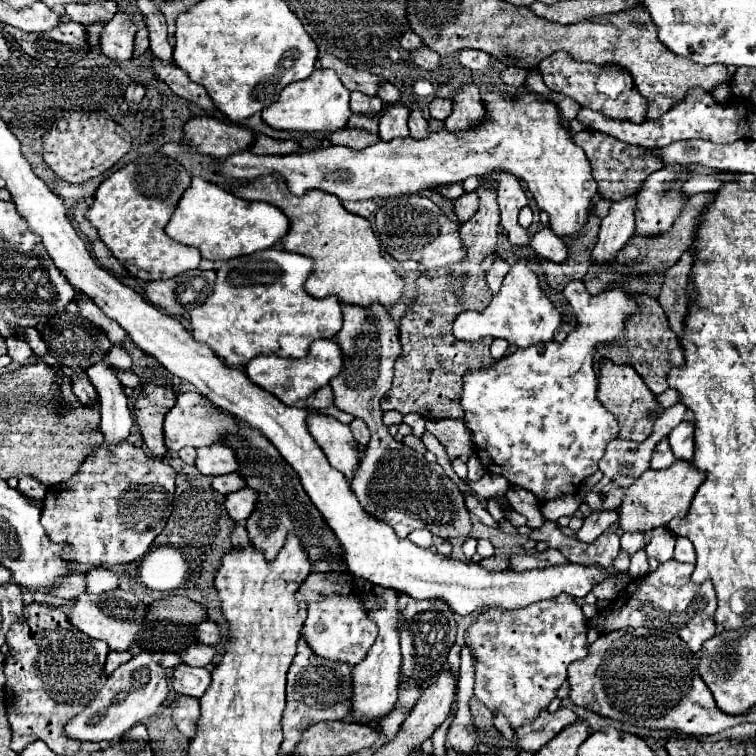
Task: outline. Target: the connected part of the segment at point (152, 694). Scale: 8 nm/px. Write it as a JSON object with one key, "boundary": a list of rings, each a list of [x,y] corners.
{"boundary":[[[141,652],[133,656],[127,664],[119,666],[109,676],[107,684],[99,690],[95,700],[91,700],[91,704],[87,704],[87,708],[79,716],[67,722],[65,736],[79,742],[111,742],[141,720],[149,718],[153,712],[157,712],[161,702],[167,698],[167,692],[169,680],[165,668],[159,666],[155,654]]]}

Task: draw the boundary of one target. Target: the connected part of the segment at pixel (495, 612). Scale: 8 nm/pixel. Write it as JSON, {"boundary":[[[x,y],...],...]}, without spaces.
{"boundary":[[[567,594],[555,600],[531,604],[529,608],[521,610],[489,608],[477,618],[475,624],[467,628],[465,644],[471,648],[475,658],[475,696],[491,712],[503,712],[511,726],[519,726],[527,720],[533,720],[549,706],[557,688],[567,680],[567,666],[587,656],[587,618],[583,616],[581,606],[575,604],[575,598]]]}

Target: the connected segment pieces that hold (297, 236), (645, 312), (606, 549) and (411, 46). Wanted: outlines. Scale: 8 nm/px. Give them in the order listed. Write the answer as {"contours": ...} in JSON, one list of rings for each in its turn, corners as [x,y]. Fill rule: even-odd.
{"contours":[[[[261,176],[249,180],[233,190],[233,194],[245,200],[269,202],[289,218],[289,232],[283,236],[281,244],[283,250],[313,258],[315,264],[305,282],[305,292],[311,296],[323,298],[333,294],[341,302],[357,306],[369,306],[373,300],[379,300],[387,308],[399,300],[405,282],[383,258],[379,240],[373,234],[369,220],[347,212],[335,196],[327,196],[327,192],[305,192],[299,198],[291,196],[281,176]]],[[[637,294],[637,306],[639,312],[627,316],[627,324],[623,330],[623,336],[619,336],[613,342],[597,344],[597,352],[603,358],[609,358],[615,364],[627,364],[637,370],[637,374],[643,378],[643,382],[649,386],[653,394],[665,392],[667,386],[667,374],[673,366],[683,364],[683,350],[679,348],[679,340],[675,332],[669,328],[667,316],[659,302],[649,294]]],[[[555,522],[547,524],[545,532],[551,538],[551,548],[561,550],[561,554],[575,564],[595,564],[595,566],[607,568],[613,564],[613,558],[619,554],[617,534],[601,534],[595,542],[583,544],[577,538],[563,536]]],[[[409,30],[409,32],[403,32],[403,38],[401,38],[399,44],[401,44],[405,50],[417,50],[417,48],[423,46],[423,40],[421,40],[413,30]]]]}

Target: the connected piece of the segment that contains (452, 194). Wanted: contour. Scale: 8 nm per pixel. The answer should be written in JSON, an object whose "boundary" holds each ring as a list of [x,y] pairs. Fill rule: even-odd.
{"boundary":[[[447,184],[447,186],[443,186],[443,188],[433,188],[433,190],[437,190],[441,196],[445,196],[445,198],[459,198],[465,190],[463,190],[463,186],[461,184]]]}

